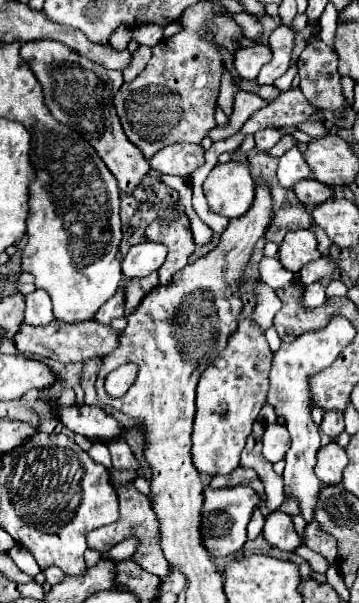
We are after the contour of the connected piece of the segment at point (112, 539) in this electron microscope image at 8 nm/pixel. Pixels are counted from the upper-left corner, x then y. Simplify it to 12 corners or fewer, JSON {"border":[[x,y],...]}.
{"border":[[134,483],[116,487],[120,519],[88,533],[88,547],[108,551],[138,539],[132,555],[144,571],[166,577],[159,523]]}

